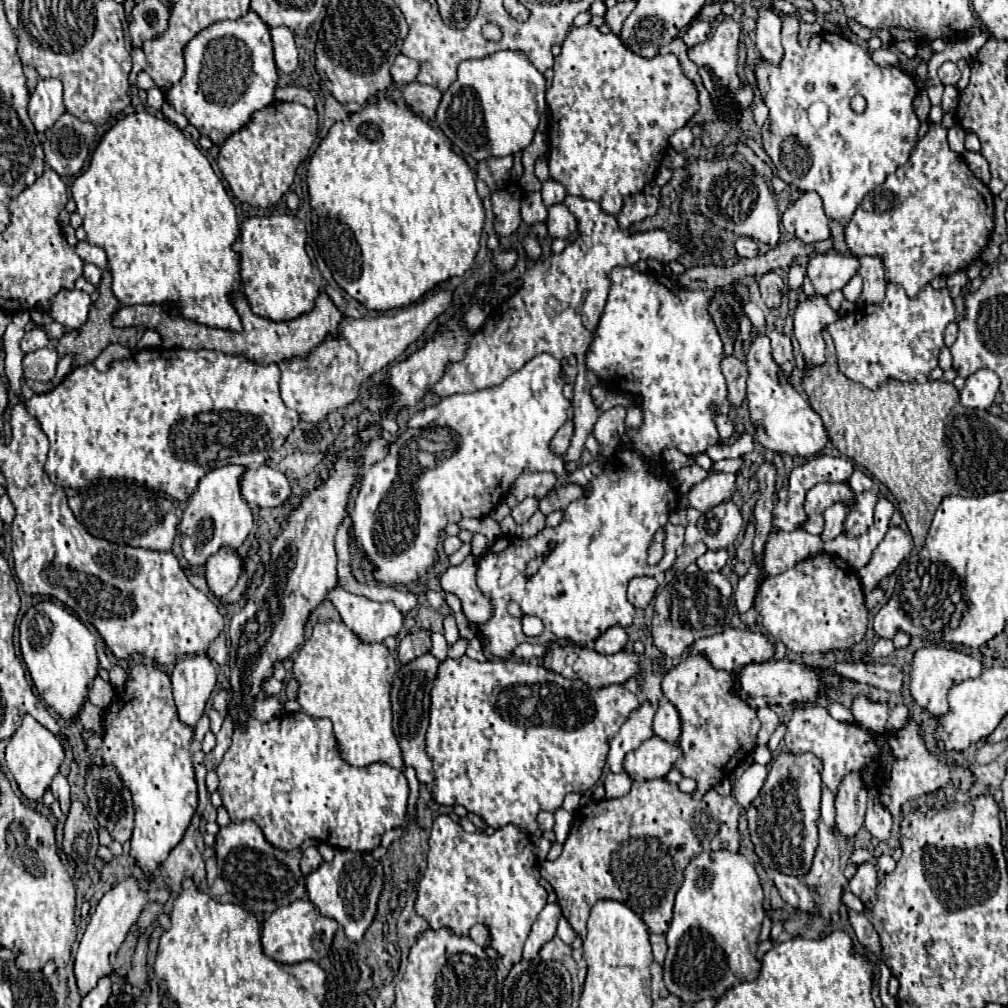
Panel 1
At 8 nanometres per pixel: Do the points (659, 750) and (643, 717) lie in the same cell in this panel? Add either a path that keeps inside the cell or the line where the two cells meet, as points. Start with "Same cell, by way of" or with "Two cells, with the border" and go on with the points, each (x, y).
Two cells, with the border (626, 772), (623, 767), (625, 757), (631, 751), (638, 749), (647, 739), (651, 739), (654, 736)

